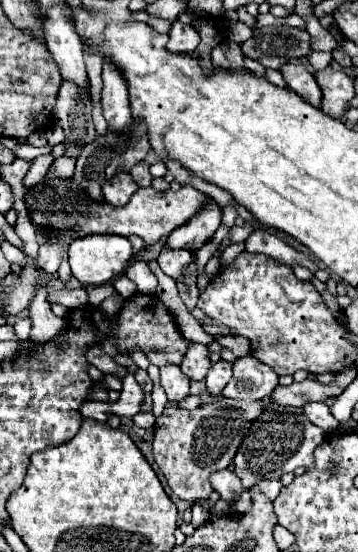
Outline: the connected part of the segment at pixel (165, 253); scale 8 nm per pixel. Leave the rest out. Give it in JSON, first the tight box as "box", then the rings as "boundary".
{"box":[158,248,192,280],"boundary":[[[162,248],[162,252],[158,254],[158,264],[162,268],[162,272],[174,280],[178,280],[182,276],[182,268],[188,266],[188,262],[192,260],[190,256],[190,250],[186,248],[178,248],[178,250],[172,250],[172,248]]]}

